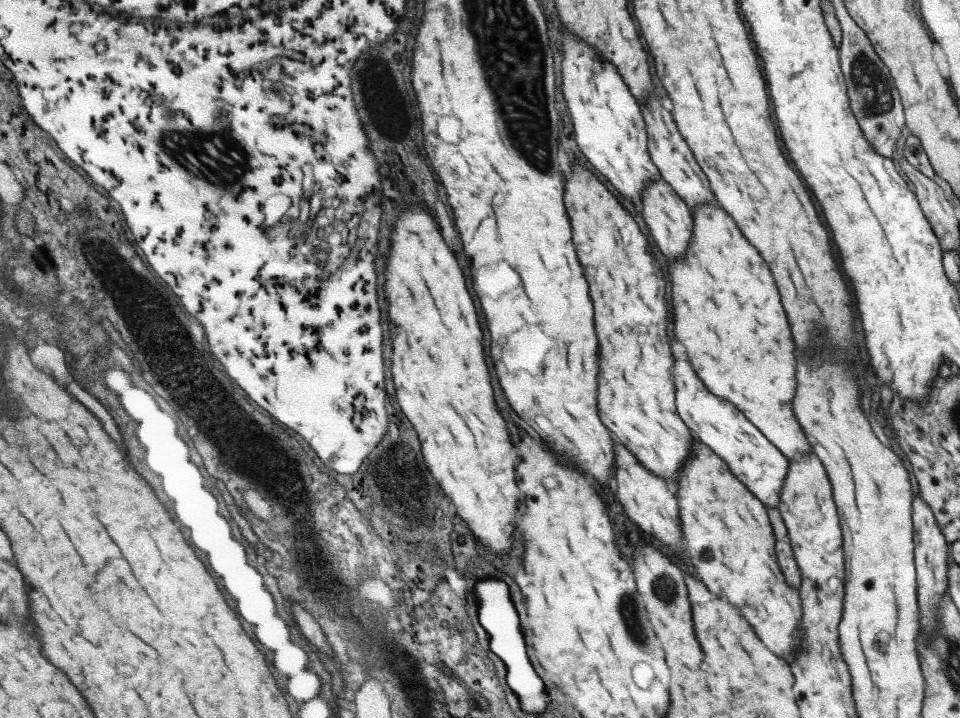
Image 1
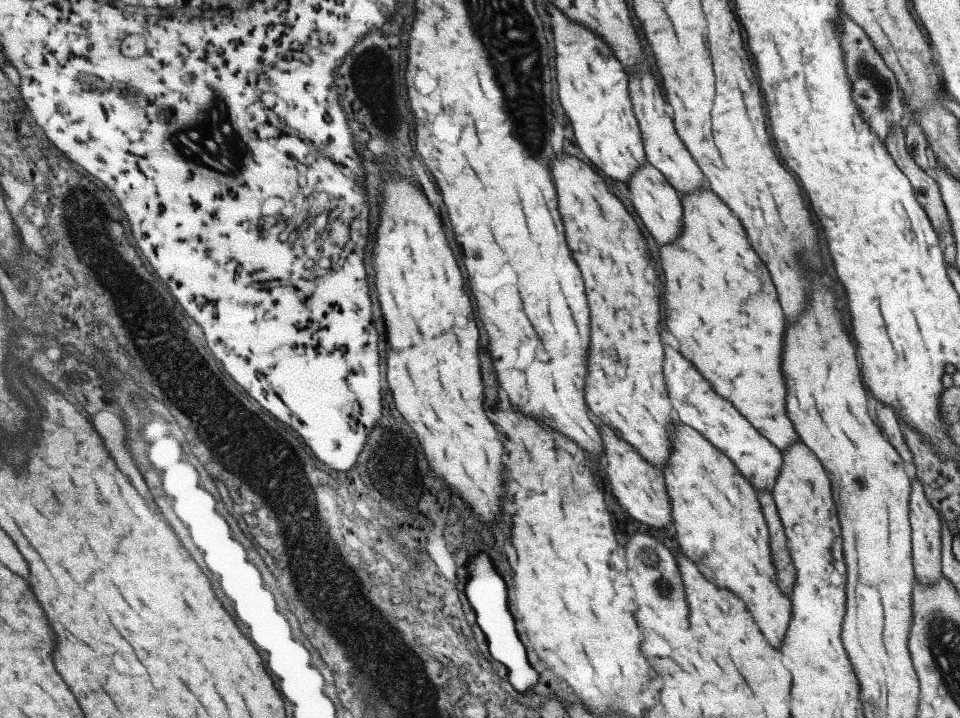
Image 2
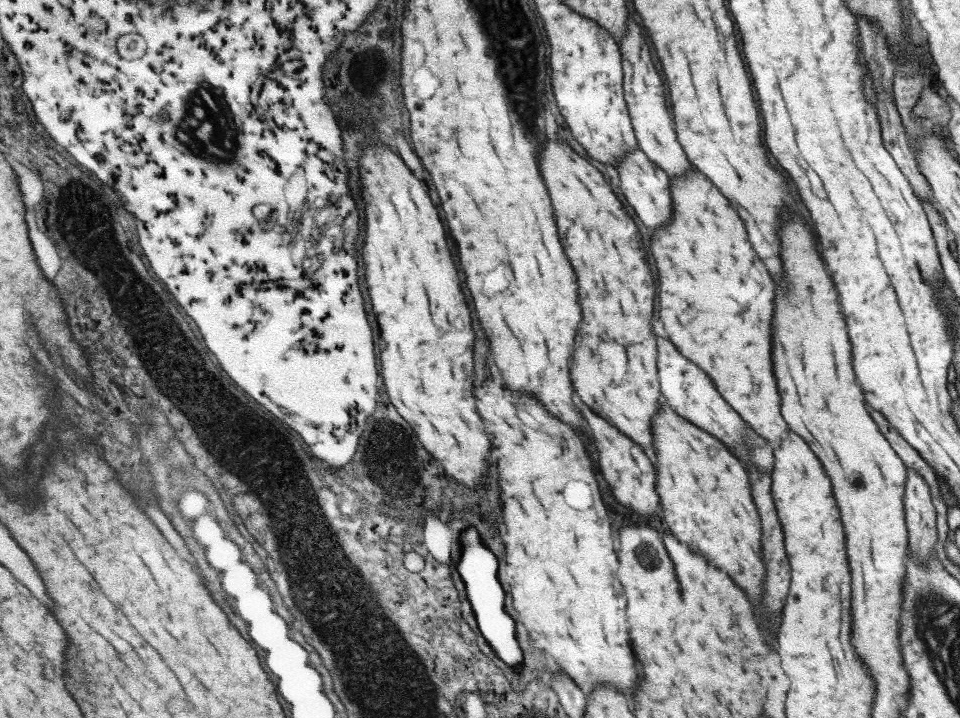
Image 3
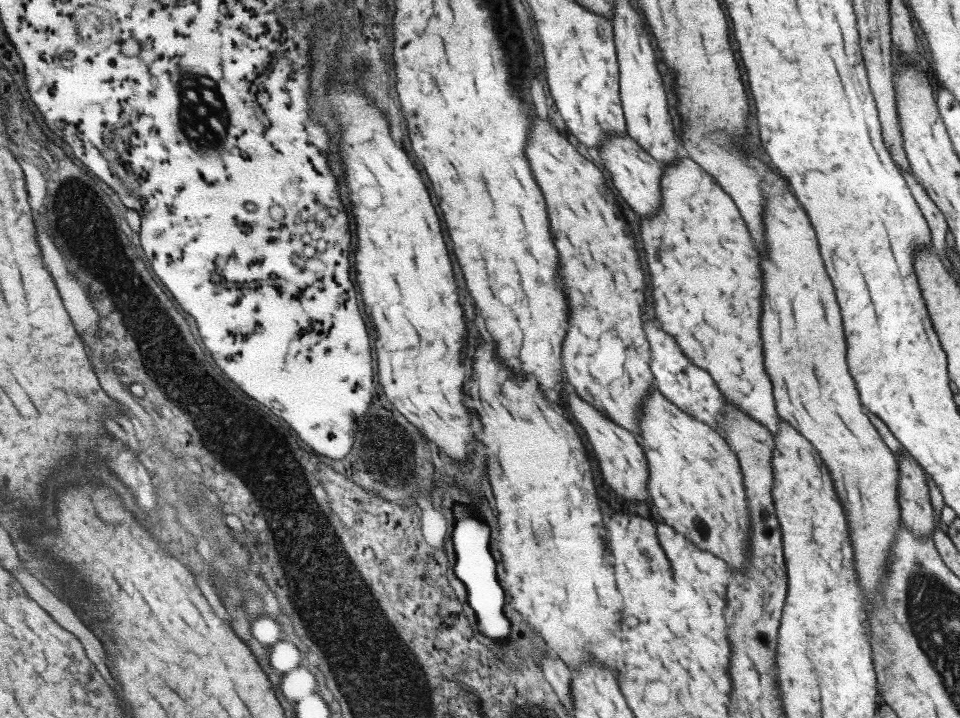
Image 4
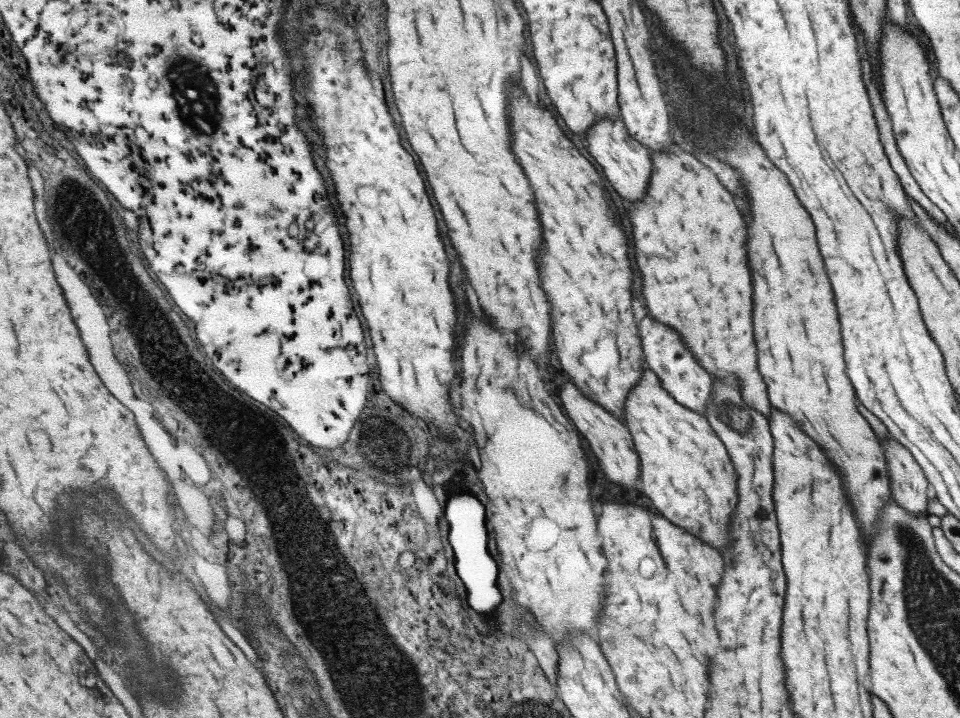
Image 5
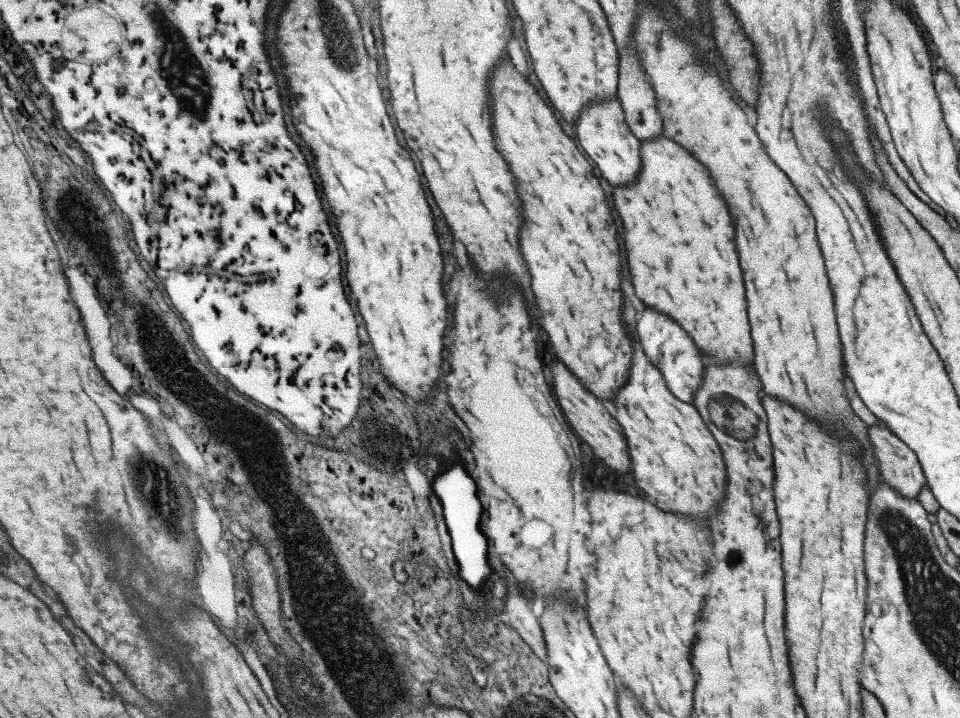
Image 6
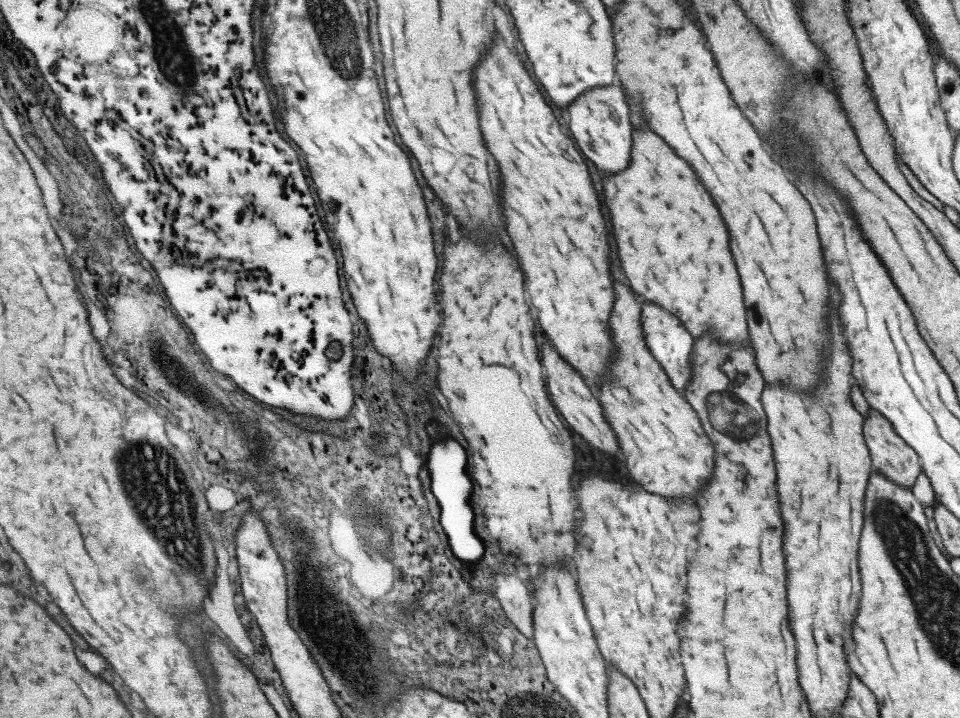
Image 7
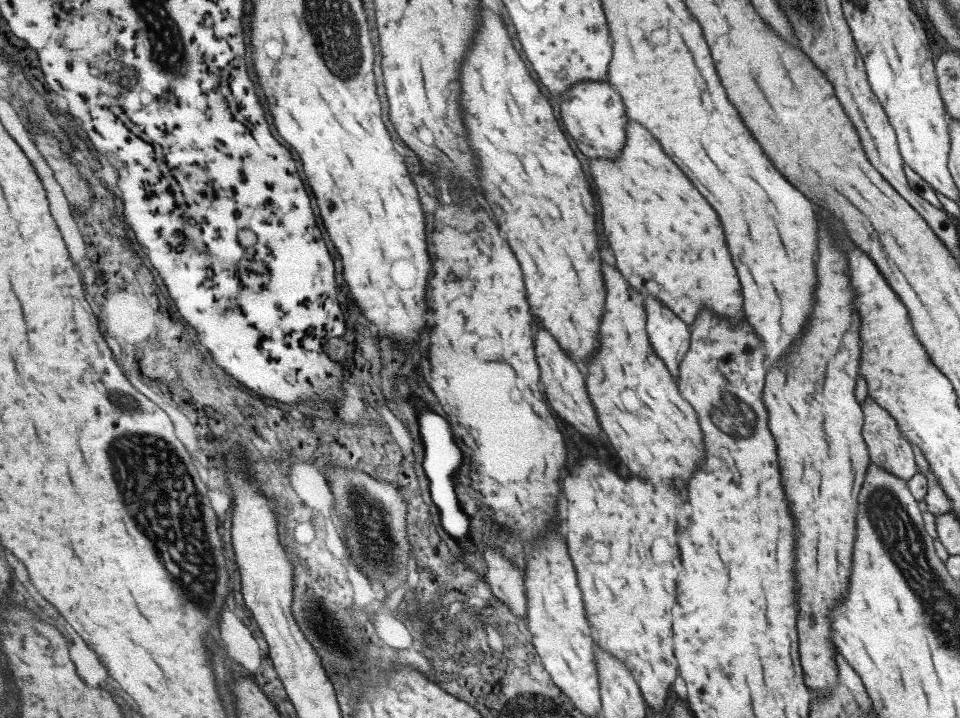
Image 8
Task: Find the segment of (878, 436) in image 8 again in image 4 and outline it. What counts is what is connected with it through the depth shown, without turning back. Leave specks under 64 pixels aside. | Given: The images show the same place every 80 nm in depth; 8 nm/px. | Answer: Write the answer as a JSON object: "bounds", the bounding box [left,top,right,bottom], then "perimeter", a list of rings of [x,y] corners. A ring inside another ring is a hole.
{"bounds":[895,453,935,539],"perimeter":[[[909,453],[895,455],[900,520],[916,537],[931,539],[935,527],[926,474]]]}

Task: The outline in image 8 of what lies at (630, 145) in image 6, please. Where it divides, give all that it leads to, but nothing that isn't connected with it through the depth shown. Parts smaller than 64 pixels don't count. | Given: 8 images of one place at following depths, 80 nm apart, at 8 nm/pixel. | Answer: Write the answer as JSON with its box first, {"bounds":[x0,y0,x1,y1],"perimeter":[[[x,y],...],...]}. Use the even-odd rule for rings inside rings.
{"bounds":[559,81,628,159],"perimeter":[[[579,81],[576,83],[573,83],[561,96],[561,100],[559,100],[559,118],[561,118],[561,122],[563,122],[563,128],[565,128],[565,132],[573,138],[575,142],[575,148],[579,150],[579,152],[583,152],[583,154],[587,158],[599,158],[599,156],[603,156],[604,159],[614,159],[621,150],[621,147],[623,146],[624,140],[625,140],[625,123],[628,120],[628,116],[624,114],[624,106],[621,100],[621,97],[617,94],[617,91],[614,89],[613,86],[611,86],[607,81]]]}

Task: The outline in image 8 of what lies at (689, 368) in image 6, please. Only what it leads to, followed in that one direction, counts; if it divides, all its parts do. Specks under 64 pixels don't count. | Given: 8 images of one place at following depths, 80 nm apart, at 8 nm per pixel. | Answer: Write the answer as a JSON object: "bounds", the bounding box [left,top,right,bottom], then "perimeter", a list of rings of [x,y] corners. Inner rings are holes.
{"bounds":[643,296,690,379],"perimeter":[[[653,296],[643,301],[646,315],[645,330],[653,352],[664,362],[669,374],[676,379],[678,364],[687,352],[690,329],[669,308],[659,304]]]}

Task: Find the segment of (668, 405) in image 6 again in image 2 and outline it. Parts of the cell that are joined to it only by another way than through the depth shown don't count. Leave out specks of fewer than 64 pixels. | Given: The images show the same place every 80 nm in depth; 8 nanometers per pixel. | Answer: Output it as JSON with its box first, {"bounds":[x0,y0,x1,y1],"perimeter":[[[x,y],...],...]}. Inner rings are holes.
{"bounds":[660,418,791,650],"perimeter":[[[677,418],[668,428],[668,439],[670,453],[660,471],[669,499],[672,537],[709,582],[723,584],[745,602],[767,644],[778,650],[791,614],[790,600],[776,585],[757,492],[727,456]]]}

